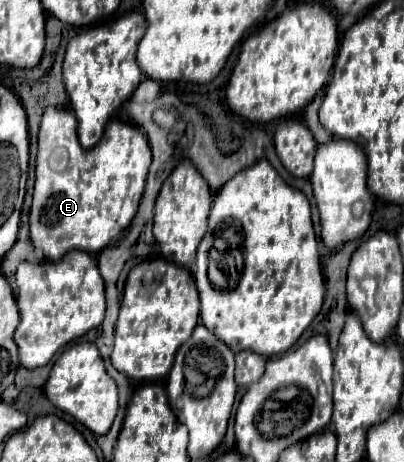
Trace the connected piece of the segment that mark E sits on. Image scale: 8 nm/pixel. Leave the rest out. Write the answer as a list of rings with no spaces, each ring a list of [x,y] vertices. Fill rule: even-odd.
[[[46,107],[38,131],[36,185],[30,207],[30,239],[34,247],[44,253],[44,259],[60,261],[70,249],[100,253],[102,249],[112,245],[136,215],[150,163],[152,149],[148,145],[148,137],[136,125],[124,123],[120,119],[110,119],[100,143],[92,149],[84,149],[78,143],[78,121],[72,109]]]

